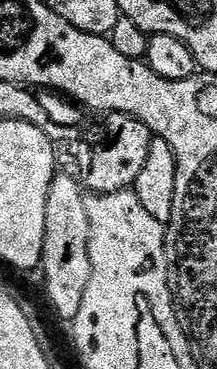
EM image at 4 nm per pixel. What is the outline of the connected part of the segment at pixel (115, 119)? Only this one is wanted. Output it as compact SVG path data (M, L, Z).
M111 113L106 119L103 132L92 143L78 144L78 178L88 192L96 195L112 195L134 188L137 176L141 174L145 160L149 158L149 145L153 138L146 125L131 115Z

